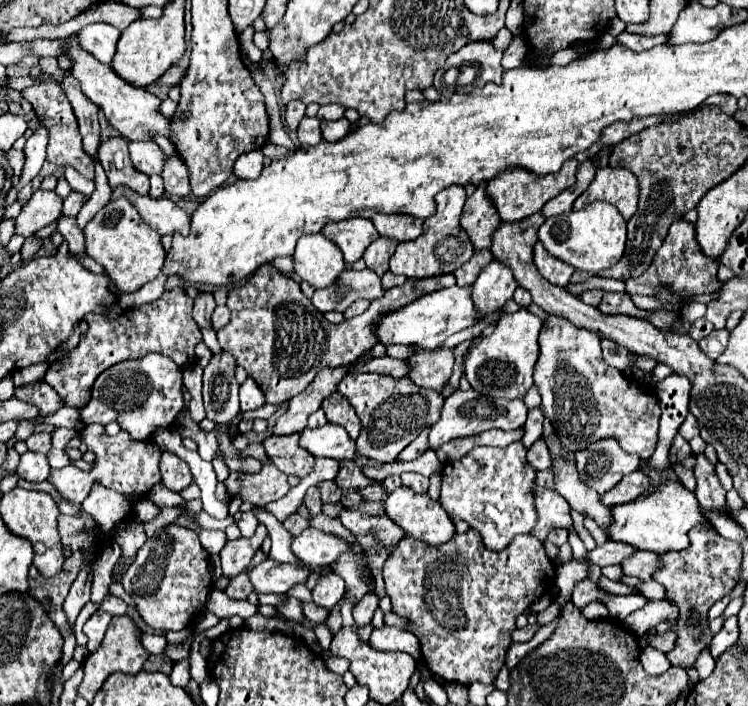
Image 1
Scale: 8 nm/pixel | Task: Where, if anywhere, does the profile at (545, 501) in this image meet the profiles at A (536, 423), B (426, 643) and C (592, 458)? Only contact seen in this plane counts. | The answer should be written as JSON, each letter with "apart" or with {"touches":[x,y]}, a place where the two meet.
{"A":"apart","B":{"touches":[537,537]},"C":"apart"}

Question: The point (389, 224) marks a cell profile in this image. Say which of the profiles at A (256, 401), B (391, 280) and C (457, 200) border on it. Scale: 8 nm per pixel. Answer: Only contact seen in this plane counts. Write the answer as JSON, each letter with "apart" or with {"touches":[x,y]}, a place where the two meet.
{"A":"apart","B":"apart","C":{"touches":[417,236]}}

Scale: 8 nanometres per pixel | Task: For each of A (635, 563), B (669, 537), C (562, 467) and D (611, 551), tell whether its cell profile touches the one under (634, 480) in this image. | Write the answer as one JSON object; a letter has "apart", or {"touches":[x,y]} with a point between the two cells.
{"A":"apart","B":{"touches":[630,501]},"C":{"touches":[603,502]},"D":"apart"}

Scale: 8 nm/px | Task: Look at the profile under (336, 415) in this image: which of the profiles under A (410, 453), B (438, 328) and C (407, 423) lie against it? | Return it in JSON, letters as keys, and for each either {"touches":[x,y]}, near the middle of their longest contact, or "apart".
{"A":"apart","B":"apart","C":{"touches":[353,409]}}

